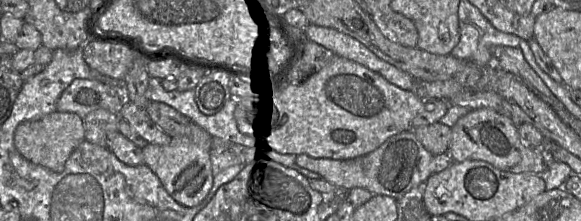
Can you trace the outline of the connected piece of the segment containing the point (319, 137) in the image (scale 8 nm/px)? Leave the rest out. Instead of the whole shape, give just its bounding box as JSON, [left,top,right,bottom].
[234,55,423,160]

